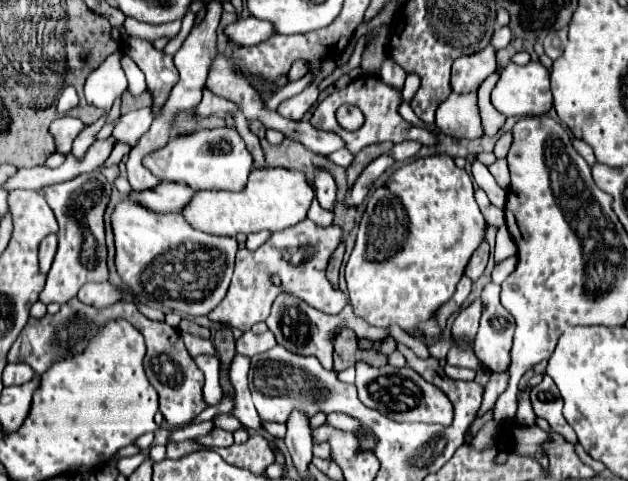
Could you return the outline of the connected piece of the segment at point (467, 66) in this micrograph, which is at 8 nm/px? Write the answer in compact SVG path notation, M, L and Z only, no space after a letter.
M492 45L484 47L482 51L476 51L472 55L464 55L464 57L458 57L452 65L452 91L470 91L472 87L480 87L482 81L496 71L496 49Z

